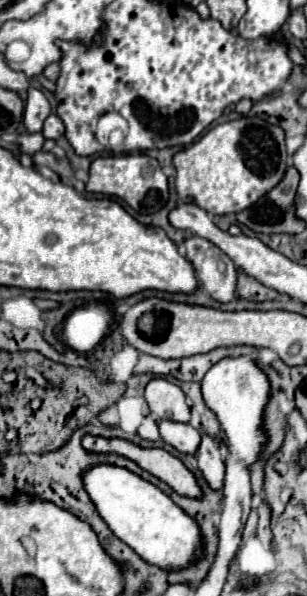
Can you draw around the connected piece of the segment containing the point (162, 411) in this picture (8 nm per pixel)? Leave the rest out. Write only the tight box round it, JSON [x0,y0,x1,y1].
[144,377,190,423]

